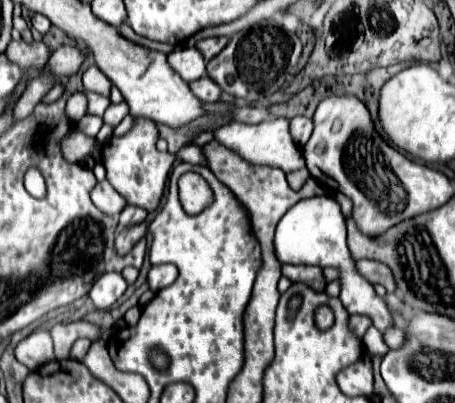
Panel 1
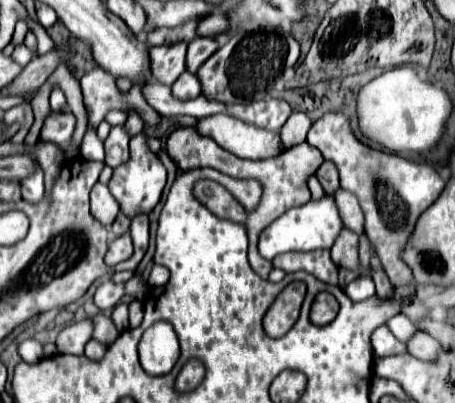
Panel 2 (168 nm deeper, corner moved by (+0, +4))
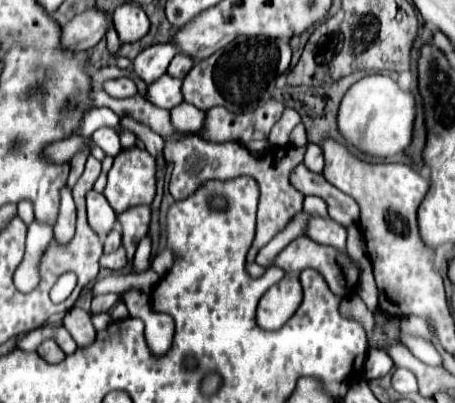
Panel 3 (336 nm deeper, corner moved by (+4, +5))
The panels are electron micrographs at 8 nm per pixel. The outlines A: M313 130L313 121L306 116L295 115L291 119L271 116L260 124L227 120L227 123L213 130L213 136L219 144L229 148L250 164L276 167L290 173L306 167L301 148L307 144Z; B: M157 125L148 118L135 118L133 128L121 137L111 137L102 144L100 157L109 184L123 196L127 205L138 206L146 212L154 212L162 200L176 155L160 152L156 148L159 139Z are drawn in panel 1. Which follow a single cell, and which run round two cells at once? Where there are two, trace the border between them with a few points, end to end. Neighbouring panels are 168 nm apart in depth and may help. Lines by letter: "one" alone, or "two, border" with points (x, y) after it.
A: two, border (289, 119), (290, 136), (301, 147)
B: one

